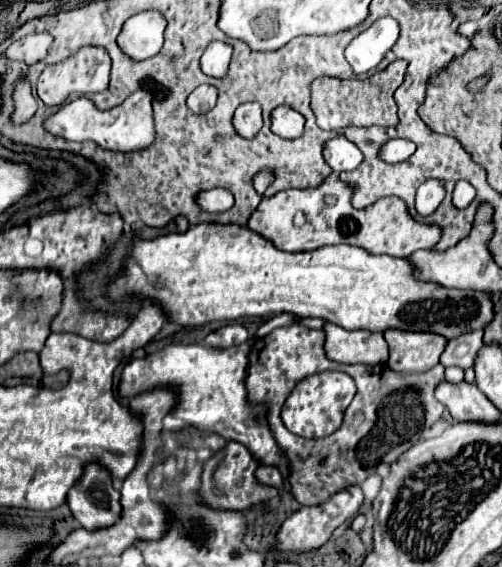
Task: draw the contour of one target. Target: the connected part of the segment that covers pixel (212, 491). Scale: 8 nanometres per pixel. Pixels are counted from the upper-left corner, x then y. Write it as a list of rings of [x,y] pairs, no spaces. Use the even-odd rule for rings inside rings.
[[[229,441],[223,449],[211,455],[211,461],[203,465],[203,475],[201,475],[201,505],[215,509],[215,511],[247,511],[255,505],[261,505],[265,501],[271,501],[279,495],[275,487],[267,487],[255,479],[255,469],[259,463],[253,459],[249,449],[237,441]]]

